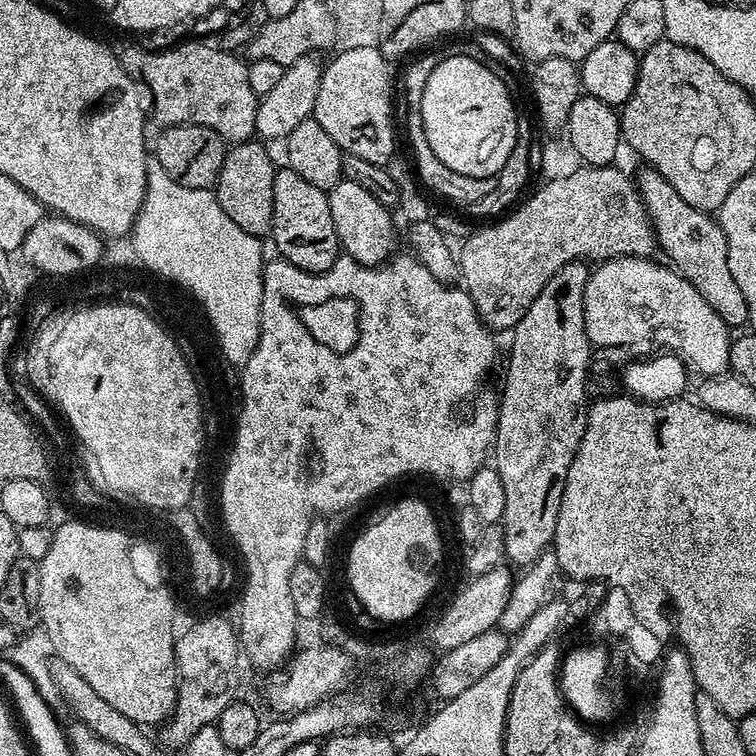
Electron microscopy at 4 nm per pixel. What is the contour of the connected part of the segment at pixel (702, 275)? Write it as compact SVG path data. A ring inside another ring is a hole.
M647 166L641 169L640 173L635 173L634 183L644 209L648 211L659 251L669 256L671 267L685 276L706 302L710 302L710 310L717 312L729 329L743 329L748 322L746 298L742 298L742 290L738 290L738 282L734 282L734 274L730 274L730 266L726 262L726 234L722 234L719 223L709 213L690 206L690 202L682 202L682 198L678 198L678 190L674 190L662 174Z

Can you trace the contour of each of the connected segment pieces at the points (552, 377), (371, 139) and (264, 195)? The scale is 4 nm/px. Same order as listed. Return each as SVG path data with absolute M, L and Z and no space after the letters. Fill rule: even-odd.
M583 259L571 260L566 266L562 266L562 270L558 270L554 274L554 278L550 278L550 282L546 282L546 286L542 286L538 298L534 298L534 302L530 302L530 310L526 310L526 314L510 332L510 336L512 336L512 353L508 356L508 369L504 372L504 393L501 394L500 400L498 399L496 438L494 441L494 460L496 456L494 467L499 484L498 492L502 497L502 507L498 512L498 522L502 526L504 537L506 538L504 554L509 565L521 564L520 566L527 566L534 564L540 553L551 545L554 526L558 522L562 490L566 486L566 474L570 470L570 462L574 462L574 454L578 450L578 446L582 442L582 434L586 430L588 409L590 407L590 365L594 351L594 345L588 341L586 322L584 321L584 295L586 294L586 282L589 275L589 265Z
M379 47L344 48L323 65L321 86L312 116L338 142L341 152L387 165L396 152L396 128L392 125L392 72Z
M255 139L242 144L233 144L225 151L222 170L218 174L214 191L222 210L237 226L242 226L246 234L267 237L272 231L274 218L274 178L277 165L272 165L272 156L263 148L263 143Z

